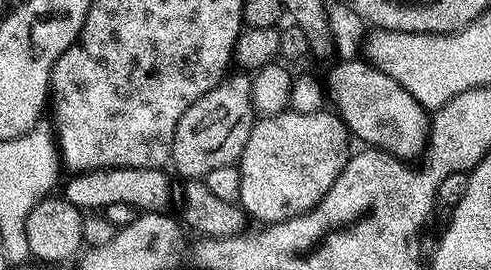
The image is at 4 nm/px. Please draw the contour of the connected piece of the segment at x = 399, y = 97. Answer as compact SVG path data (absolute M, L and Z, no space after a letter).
M348 59L338 64L326 78L326 95L335 114L344 120L345 127L355 138L357 135L364 142L361 144L389 151L405 161L412 161L415 155L425 154L430 136L429 112L408 90L398 85L398 81L371 63Z

